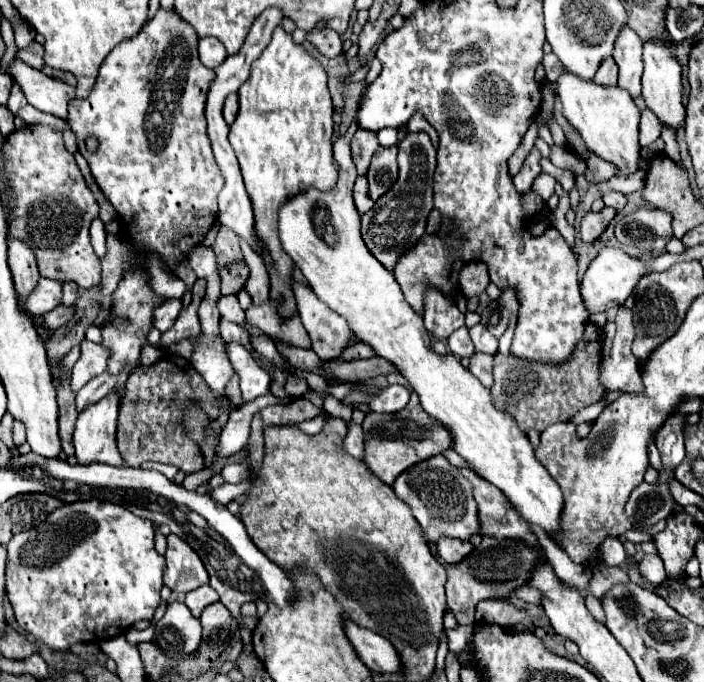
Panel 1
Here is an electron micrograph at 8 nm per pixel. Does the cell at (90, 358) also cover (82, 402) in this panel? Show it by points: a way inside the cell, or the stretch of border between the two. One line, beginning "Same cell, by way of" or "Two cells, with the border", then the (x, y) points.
Two cells, with the border (76, 394), (91, 379), (97, 378), (99, 375), (102, 375), (106, 372)

